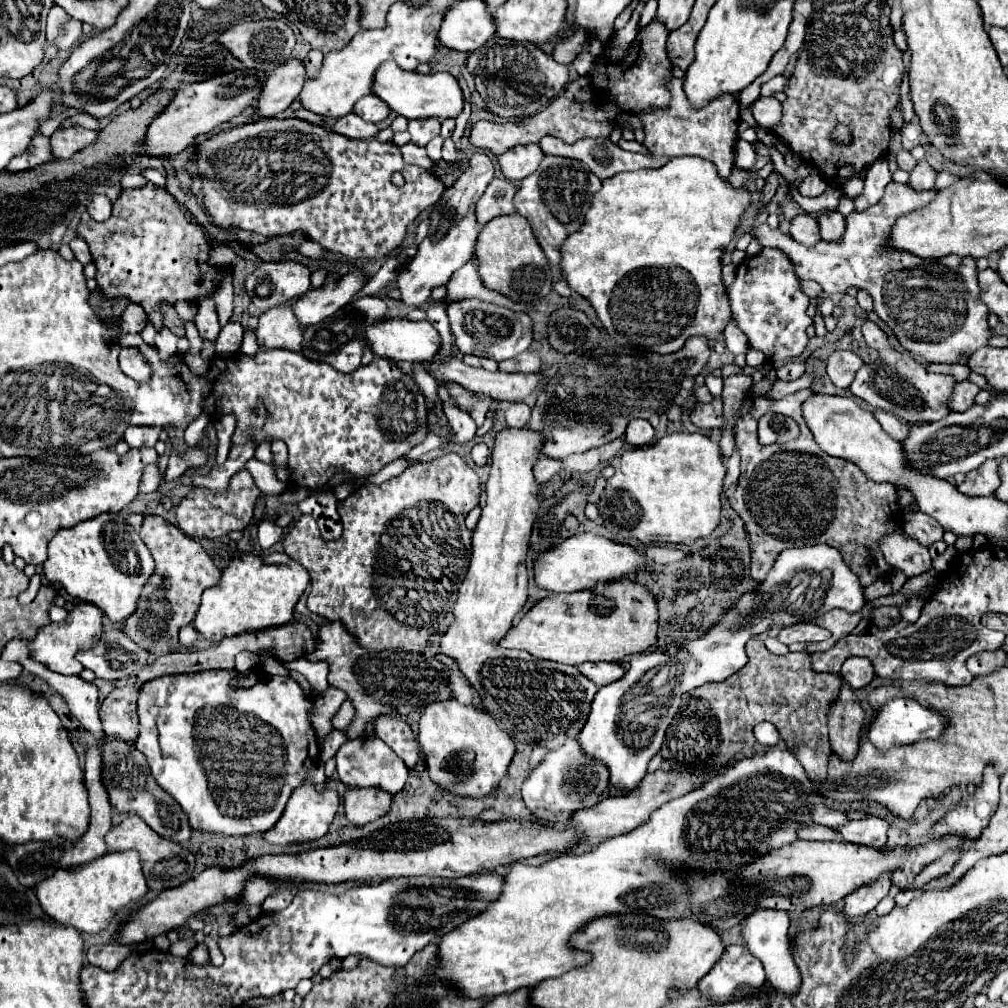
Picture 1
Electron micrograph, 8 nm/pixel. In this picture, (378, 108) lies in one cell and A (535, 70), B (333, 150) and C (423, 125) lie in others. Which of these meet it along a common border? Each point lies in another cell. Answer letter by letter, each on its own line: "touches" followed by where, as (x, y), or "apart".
A: apart
B: apart
C: apart

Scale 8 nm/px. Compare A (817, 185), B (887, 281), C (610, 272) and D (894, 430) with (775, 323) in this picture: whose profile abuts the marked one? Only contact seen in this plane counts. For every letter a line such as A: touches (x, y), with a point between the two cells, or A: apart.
A: apart
B: touches (788, 259)
C: touches (729, 301)
D: apart

